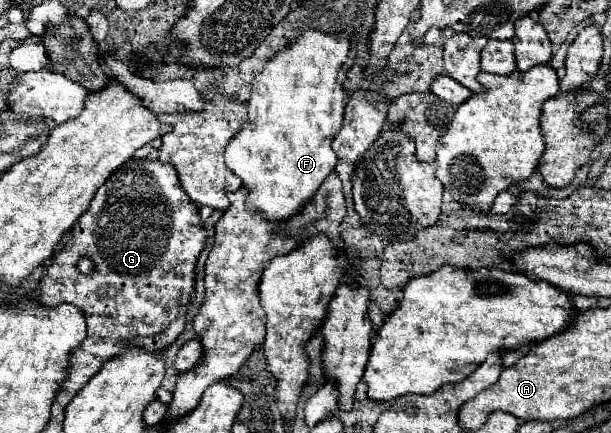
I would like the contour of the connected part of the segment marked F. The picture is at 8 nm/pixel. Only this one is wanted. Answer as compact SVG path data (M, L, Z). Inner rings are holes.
M355 18L345 30L333 34L303 30L301 36L287 48L279 50L251 82L251 98L247 102L249 118L245 126L229 140L225 162L229 170L243 180L243 186L247 186L249 202L263 210L267 220L287 220L297 214L315 196L321 182L337 164L337 156L331 150L331 140L343 124L343 108L347 98L343 82L357 54L355 40L361 30L361 22L363 18Z

